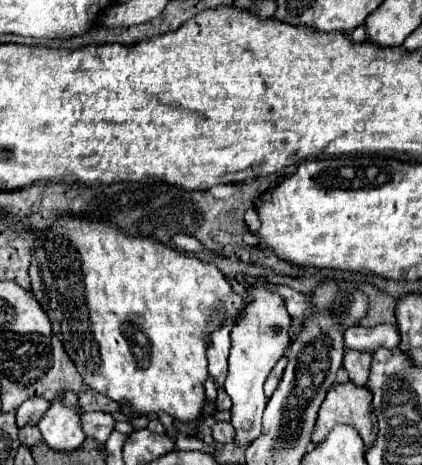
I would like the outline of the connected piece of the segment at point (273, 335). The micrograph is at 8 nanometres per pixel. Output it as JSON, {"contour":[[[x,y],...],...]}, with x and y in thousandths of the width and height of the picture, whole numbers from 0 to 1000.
{"contour":[[[600,609],[595,639],[585,647],[585,665],[566,673],[557,703],[547,712],[547,763],[543,763],[543,806],[528,824],[538,849],[547,854],[547,910],[557,918],[552,953],[590,957],[614,940],[618,927],[618,892],[633,871],[633,854],[623,845],[623,824],[637,811],[652,781],[666,772],[675,751],[690,738],[685,708],[690,682],[680,673],[675,647],[661,630],[642,626],[633,609]]]}

